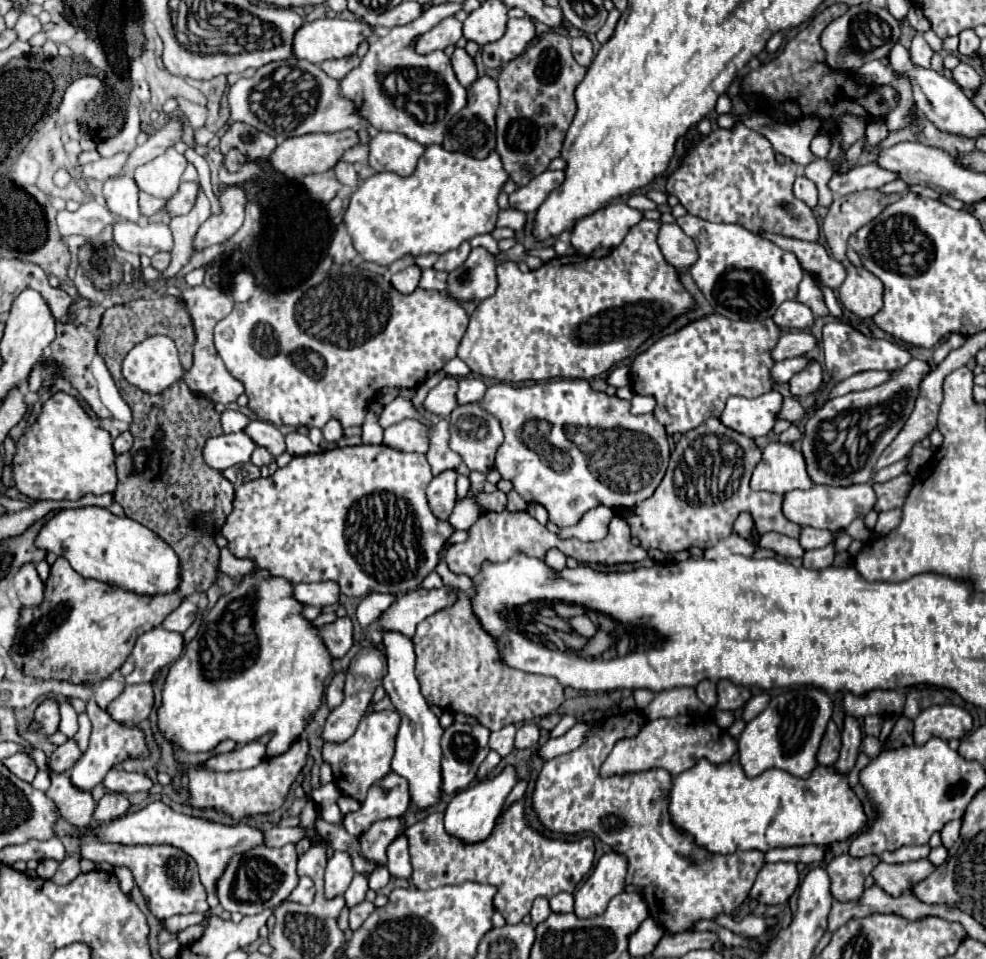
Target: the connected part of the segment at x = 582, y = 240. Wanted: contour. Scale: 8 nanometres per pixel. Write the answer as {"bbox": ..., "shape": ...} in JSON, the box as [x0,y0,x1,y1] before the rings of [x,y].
{"bbox":[571,200,641,256],"shape":[[[623,200],[611,202],[599,210],[599,214],[589,214],[575,224],[575,230],[571,230],[571,244],[583,256],[589,256],[603,244],[613,244],[615,248],[641,218],[641,212],[629,208]]]}

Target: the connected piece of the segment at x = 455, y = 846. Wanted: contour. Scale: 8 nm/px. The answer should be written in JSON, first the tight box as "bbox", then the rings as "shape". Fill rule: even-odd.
{"bbox":[405,798,595,924],"shape":[[[525,798],[513,802],[499,818],[497,826],[493,832],[483,840],[475,842],[475,846],[467,846],[467,842],[455,842],[451,834],[447,834],[443,826],[443,812],[431,812],[422,820],[416,822],[405,830],[407,840],[409,840],[409,856],[413,864],[413,884],[419,890],[431,890],[437,886],[445,884],[461,884],[463,880],[467,882],[481,882],[481,884],[491,884],[497,886],[495,894],[495,910],[501,912],[501,916],[507,920],[507,924],[519,924],[531,910],[531,904],[537,896],[551,898],[559,892],[573,892],[577,884],[583,880],[583,876],[591,870],[593,858],[595,858],[595,848],[593,848],[593,838],[583,836],[579,840],[567,842],[561,838],[551,838],[539,830],[535,830],[525,816]]]}

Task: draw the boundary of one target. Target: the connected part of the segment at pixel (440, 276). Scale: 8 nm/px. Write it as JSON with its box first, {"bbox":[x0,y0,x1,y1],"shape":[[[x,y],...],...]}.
{"bbox":[419,268,447,292],"shape":[[[433,268],[423,270],[423,276],[421,276],[421,282],[419,282],[419,288],[445,292],[445,290],[447,290],[447,272],[437,272],[437,270],[433,270]]]}

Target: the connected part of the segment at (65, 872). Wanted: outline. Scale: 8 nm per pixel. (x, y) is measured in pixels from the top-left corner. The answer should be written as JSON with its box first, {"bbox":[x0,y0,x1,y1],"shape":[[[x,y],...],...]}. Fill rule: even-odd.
{"bbox":[51,856,81,884],"shape":[[[67,856],[61,864],[59,864],[59,868],[57,868],[57,872],[55,872],[55,876],[51,878],[55,884],[69,884],[71,880],[75,880],[77,876],[81,874],[81,870],[79,870],[79,858],[77,856]]]}

